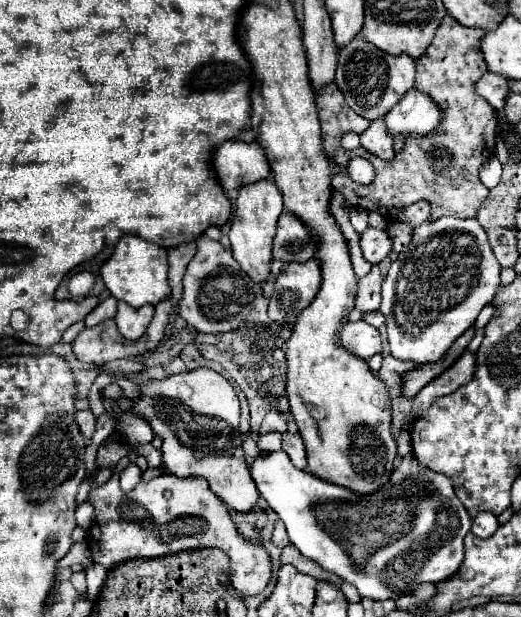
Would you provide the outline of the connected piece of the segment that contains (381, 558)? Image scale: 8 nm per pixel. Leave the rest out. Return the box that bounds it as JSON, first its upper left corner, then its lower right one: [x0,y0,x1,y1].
[251,451,471,601]

